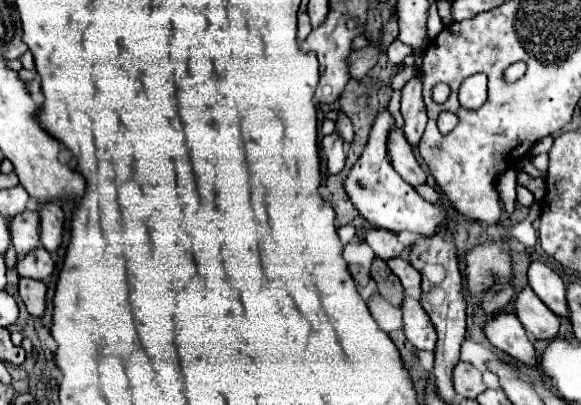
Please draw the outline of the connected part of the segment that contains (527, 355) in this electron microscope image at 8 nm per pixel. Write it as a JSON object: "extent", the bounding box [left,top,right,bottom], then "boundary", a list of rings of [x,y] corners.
{"extent":[484,311,536,367],"boundary":[[[500,311],[488,317],[484,323],[484,335],[496,349],[508,353],[516,361],[522,361],[524,365],[534,367],[536,353],[534,353],[532,341],[528,339],[522,323],[514,313]]]}

